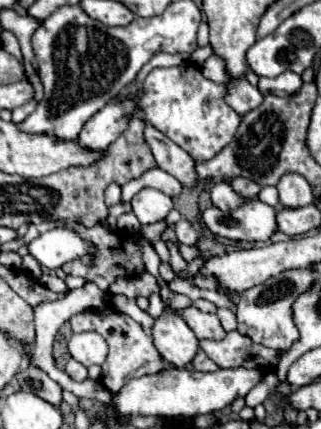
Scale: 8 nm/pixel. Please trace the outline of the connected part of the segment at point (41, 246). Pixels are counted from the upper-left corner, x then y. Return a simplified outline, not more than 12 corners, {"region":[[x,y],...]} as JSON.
{"region":[[51,229],[29,243],[47,269],[91,261],[91,245],[71,229]]}

